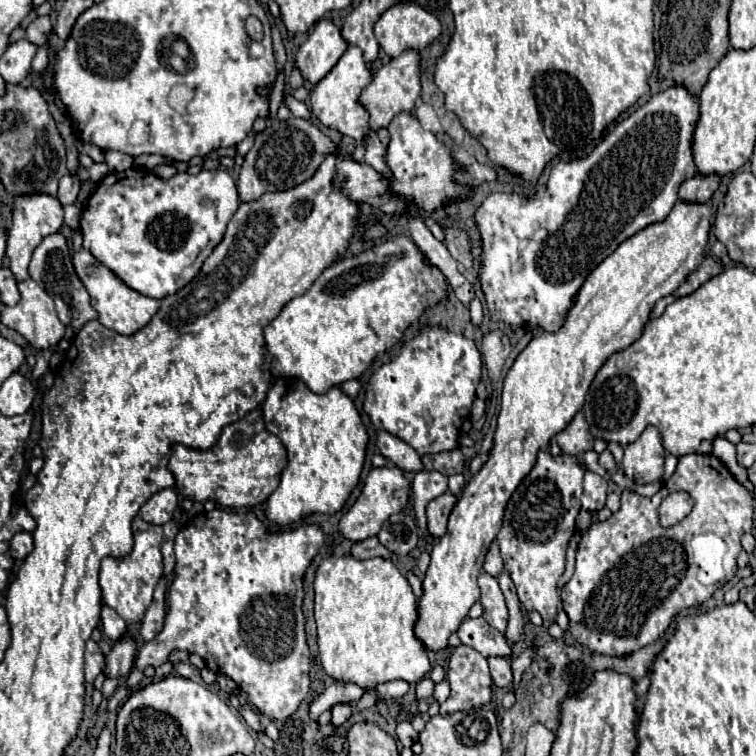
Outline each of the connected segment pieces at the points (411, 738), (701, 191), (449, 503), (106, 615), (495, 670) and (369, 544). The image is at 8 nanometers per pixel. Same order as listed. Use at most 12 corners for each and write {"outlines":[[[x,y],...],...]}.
{"outlines":[[[408,721],[396,727],[396,735],[404,747],[418,741],[419,734]],[[700,175],[680,185],[680,199],[710,201],[720,175]],[[450,491],[432,499],[426,507],[428,529],[438,539],[446,523],[456,495]],[[108,605],[102,627],[112,641],[126,633],[126,621]],[[490,657],[490,675],[498,687],[512,685],[506,657]],[[376,537],[354,543],[350,555],[358,561],[388,559],[388,549]]]}

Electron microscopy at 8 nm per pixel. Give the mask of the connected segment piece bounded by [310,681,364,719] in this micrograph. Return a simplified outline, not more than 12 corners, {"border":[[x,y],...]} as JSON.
{"border":[[336,681],[310,711],[312,719],[342,701],[358,701],[364,695],[354,683]]}

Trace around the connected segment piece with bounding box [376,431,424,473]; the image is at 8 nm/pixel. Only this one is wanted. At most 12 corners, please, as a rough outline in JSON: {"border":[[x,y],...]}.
{"border":[[380,431],[378,451],[406,473],[418,473],[422,457],[402,439]]}

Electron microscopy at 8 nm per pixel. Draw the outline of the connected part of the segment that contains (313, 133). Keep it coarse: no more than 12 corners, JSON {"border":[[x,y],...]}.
{"border":[[268,119],[238,193],[254,201],[314,175],[336,145],[306,119]]}

